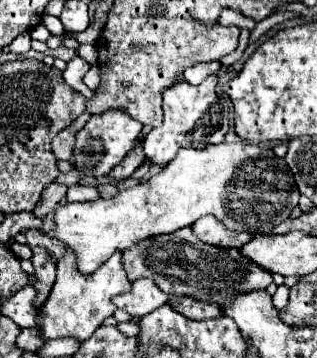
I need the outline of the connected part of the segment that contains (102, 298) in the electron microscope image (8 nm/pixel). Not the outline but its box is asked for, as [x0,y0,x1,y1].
[39,251,131,341]

